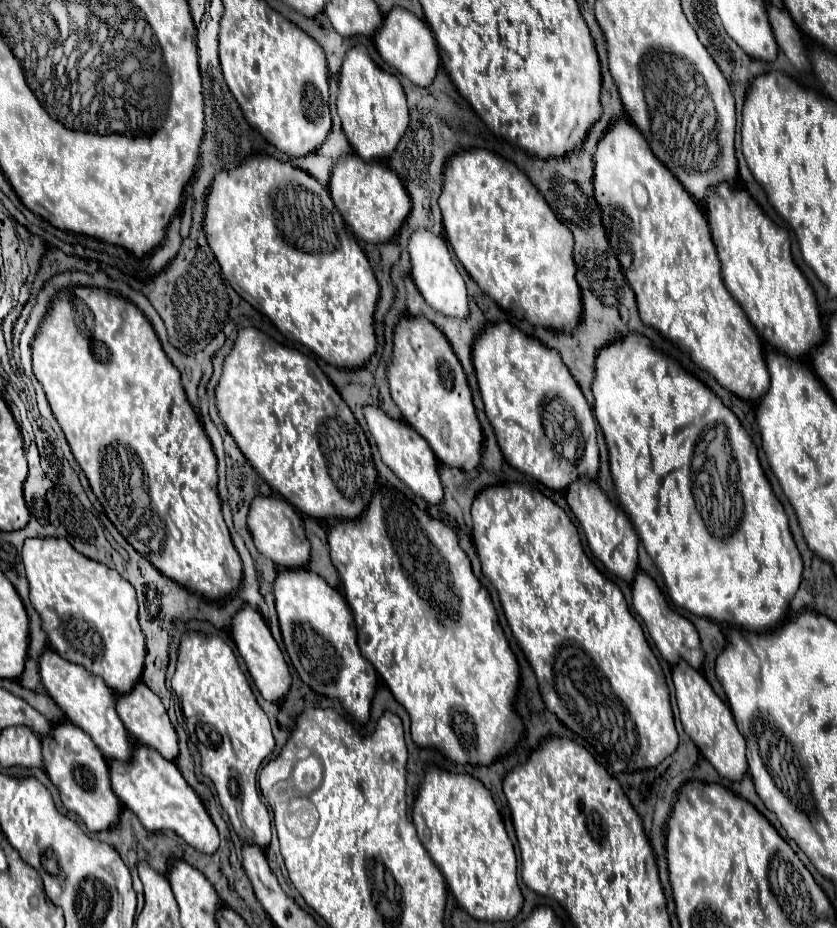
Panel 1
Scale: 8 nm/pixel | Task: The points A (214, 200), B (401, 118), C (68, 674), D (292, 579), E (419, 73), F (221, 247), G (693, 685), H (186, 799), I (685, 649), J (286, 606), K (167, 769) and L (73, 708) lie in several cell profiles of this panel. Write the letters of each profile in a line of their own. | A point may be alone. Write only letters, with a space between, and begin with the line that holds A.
A F
B
C L
D J
E
G
H K
I

